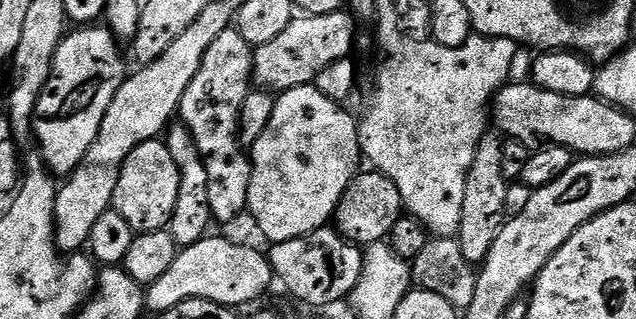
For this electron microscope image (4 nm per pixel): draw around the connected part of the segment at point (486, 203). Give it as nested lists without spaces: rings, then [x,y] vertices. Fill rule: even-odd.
[[[484,134],[477,145],[473,165],[469,165],[469,177],[465,177],[465,206],[461,209],[461,225],[457,236],[461,253],[472,265],[481,265],[493,249],[493,241],[505,222],[505,195],[509,177],[503,168],[505,158],[505,139],[502,134]]]

